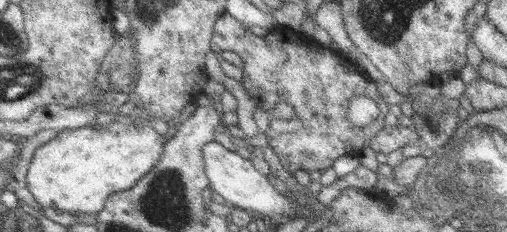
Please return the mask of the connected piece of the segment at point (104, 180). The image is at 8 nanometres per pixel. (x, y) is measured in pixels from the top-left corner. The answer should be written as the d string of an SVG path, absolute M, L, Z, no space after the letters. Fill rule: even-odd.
M117 121L107 126L82 127L60 131L56 137L38 147L31 159L26 184L34 200L44 208L55 208L60 213L94 214L100 212L110 195L130 190L142 176L150 173L163 153L162 135L144 124L124 125Z

